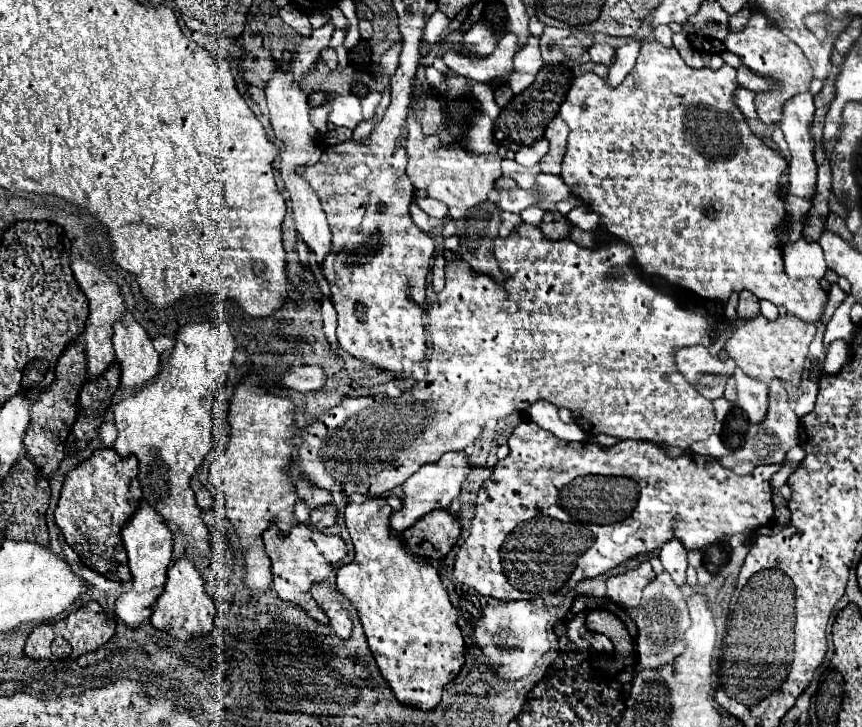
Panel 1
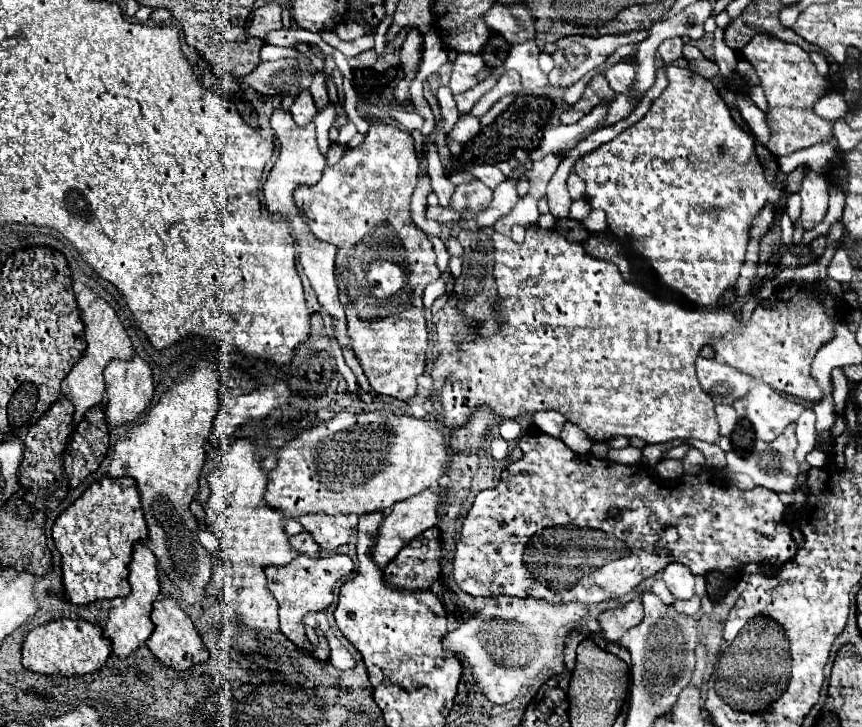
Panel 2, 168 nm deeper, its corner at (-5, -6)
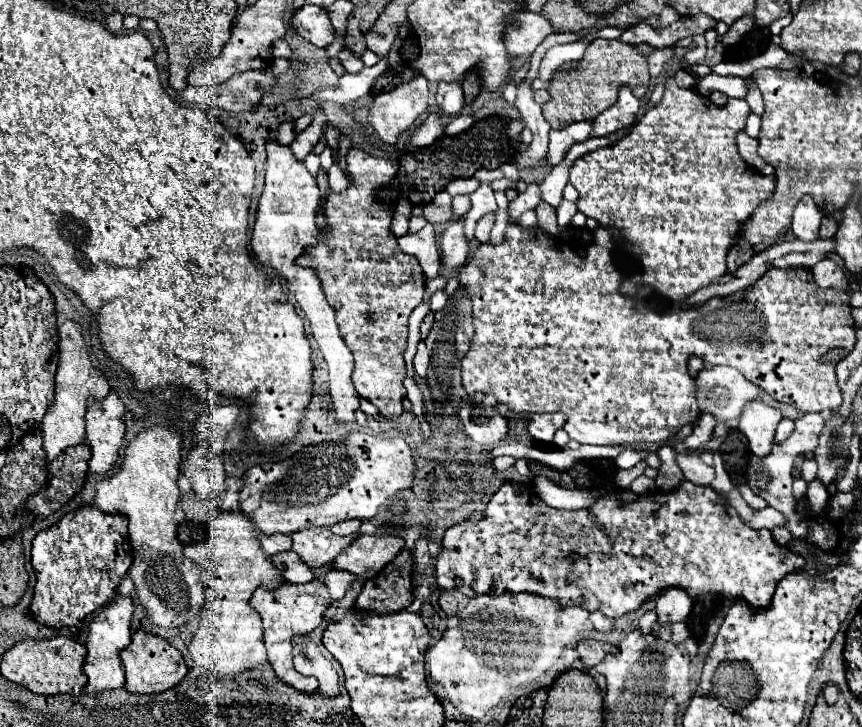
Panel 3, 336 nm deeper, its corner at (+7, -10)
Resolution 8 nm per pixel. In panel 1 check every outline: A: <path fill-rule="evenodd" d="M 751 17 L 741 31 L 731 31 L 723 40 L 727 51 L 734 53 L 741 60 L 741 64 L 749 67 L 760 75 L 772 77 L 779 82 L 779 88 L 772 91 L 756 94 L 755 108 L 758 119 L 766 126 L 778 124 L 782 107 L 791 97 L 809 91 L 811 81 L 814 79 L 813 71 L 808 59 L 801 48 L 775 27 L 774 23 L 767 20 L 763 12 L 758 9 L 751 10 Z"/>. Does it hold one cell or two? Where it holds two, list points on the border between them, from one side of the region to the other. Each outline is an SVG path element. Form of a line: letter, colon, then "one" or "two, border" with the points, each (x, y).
A: one

